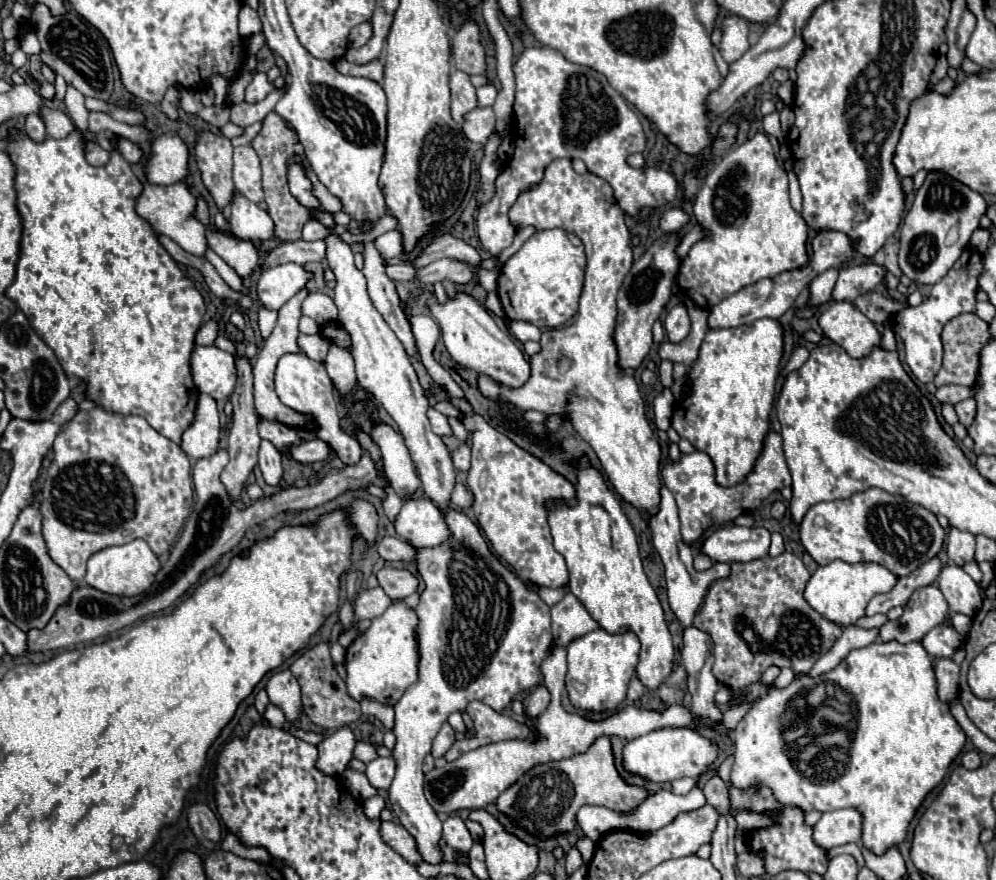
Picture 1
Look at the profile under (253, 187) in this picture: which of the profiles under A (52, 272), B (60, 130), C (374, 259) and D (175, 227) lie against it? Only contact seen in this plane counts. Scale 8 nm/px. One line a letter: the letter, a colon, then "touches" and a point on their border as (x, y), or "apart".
A: apart
B: apart
C: apart
D: apart

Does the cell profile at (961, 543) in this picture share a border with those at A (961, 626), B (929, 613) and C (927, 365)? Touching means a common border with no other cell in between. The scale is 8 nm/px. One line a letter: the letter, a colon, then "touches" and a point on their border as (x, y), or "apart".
A: apart
B: apart
C: apart

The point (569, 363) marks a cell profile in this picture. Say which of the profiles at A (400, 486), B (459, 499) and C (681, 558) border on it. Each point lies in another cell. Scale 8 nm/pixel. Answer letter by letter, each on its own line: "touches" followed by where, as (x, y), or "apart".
A: apart
B: apart
C: touches (657, 502)

